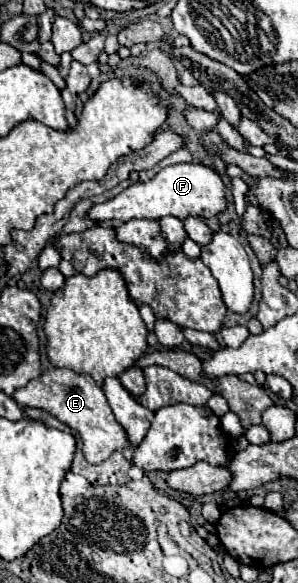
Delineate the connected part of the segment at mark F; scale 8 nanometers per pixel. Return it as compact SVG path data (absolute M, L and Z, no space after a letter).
M175 164L159 170L151 180L147 182L135 182L123 192L119 192L115 198L91 206L87 212L87 218L93 222L127 222L131 218L165 218L165 216L197 216L197 218L213 218L219 212L225 210L225 184L219 178L217 172L203 164Z

